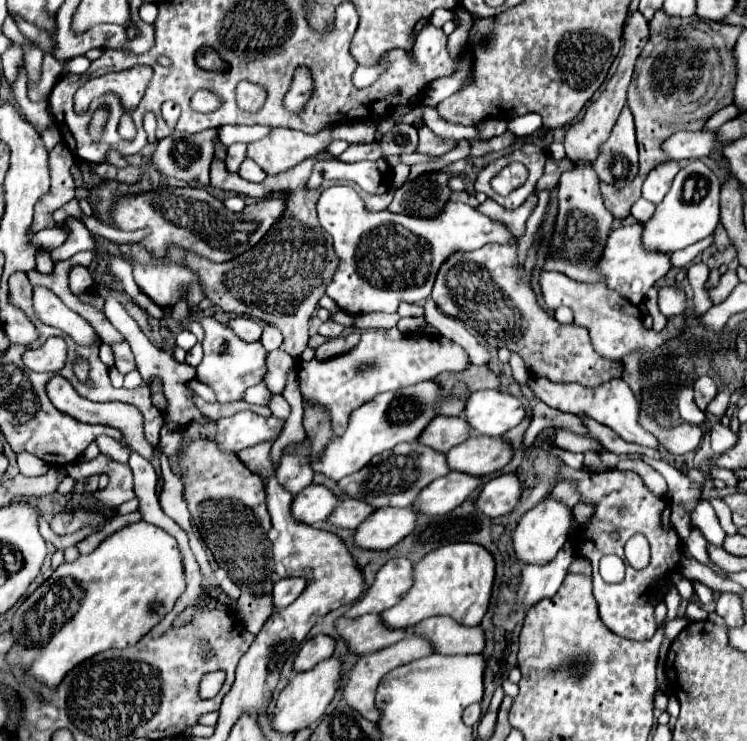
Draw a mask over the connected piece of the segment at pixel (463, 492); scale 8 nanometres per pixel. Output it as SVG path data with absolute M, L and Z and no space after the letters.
M452 471L424 487L414 499L412 507L420 515L428 517L446 515L454 507L458 507L478 485L480 479L474 479L472 475L458 475L458 471Z

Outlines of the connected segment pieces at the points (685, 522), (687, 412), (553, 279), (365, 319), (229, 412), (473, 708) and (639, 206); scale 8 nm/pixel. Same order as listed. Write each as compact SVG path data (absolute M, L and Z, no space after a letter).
M673 505L670 516L671 525L676 529L681 540L685 541L691 533L690 515L683 507Z
M684 387L678 395L678 411L680 411L680 417L690 423L690 421L698 421L698 417L706 417L704 411L700 411L694 403L694 391L690 387Z
M544 271L540 275L540 285L542 285L546 305L550 309L556 309L560 305L570 307L574 311L574 321L590 331L594 351L606 359L622 361L622 357L632 351L656 349L664 341L668 341L670 337L674 337L682 331L682 317L678 317L678 315L670 317L668 325L660 333L652 331L652 329L646 331L642 325L640 309L636 305L632 305L630 301L622 299L616 291L610 291L608 287L604 287L602 283L580 283L562 273L556 273L556 271Z
M368 313L368 315L358 315L354 319L354 327L364 331L364 329L376 329L376 331L386 331L386 329L392 329L396 323L398 323L398 315L392 313L392 315L386 315L386 313Z
M194 395L194 405L202 411L202 415L206 415L206 417L210 417L210 419L214 419L214 421L216 421L216 419L232 416L244 410L254 411L254 413L264 415L264 417L270 417L270 415L272 415L268 407L258 407L258 405L251 405L250 403L246 403L246 401L235 401L234 403L208 403L204 401L202 397Z
M474 703L474 705L470 705L470 707L466 707L464 709L464 715L462 715L462 721L466 723L466 725L476 725L478 721L480 721L480 705L478 703Z
M638 199L634 205L632 205L632 217L638 221L638 223L644 223L646 219L650 219L650 215L654 213L654 203L646 201L646 199Z

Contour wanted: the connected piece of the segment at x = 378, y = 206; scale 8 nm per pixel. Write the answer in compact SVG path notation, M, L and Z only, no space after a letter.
M354 183L352 187L358 191L358 195L362 197L362 201L364 201L364 205L366 205L368 211L382 211L382 209L386 209L386 207L390 205L390 201L392 201L392 193L394 193L394 191L390 189L390 191L382 193L382 195L370 195L370 193L362 191L356 183Z

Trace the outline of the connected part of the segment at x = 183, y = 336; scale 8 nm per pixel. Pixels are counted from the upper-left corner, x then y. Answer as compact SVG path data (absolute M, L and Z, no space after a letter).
M188 329L182 331L182 333L178 333L178 337L176 337L176 345L182 347L184 351L190 351L190 349L196 345L196 337L194 337L194 333L190 333Z

